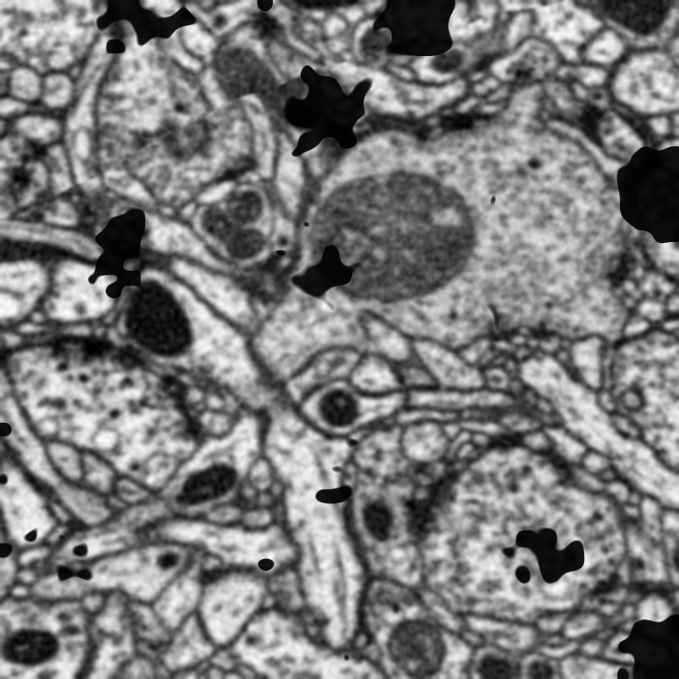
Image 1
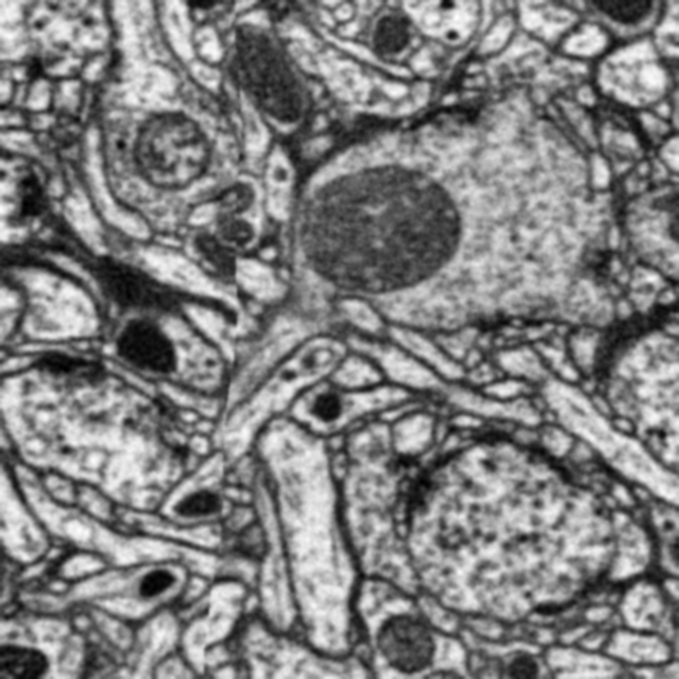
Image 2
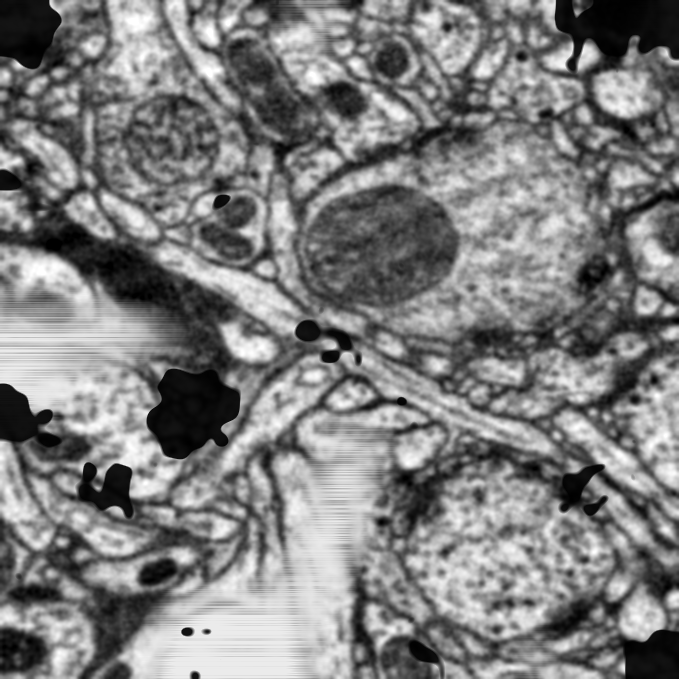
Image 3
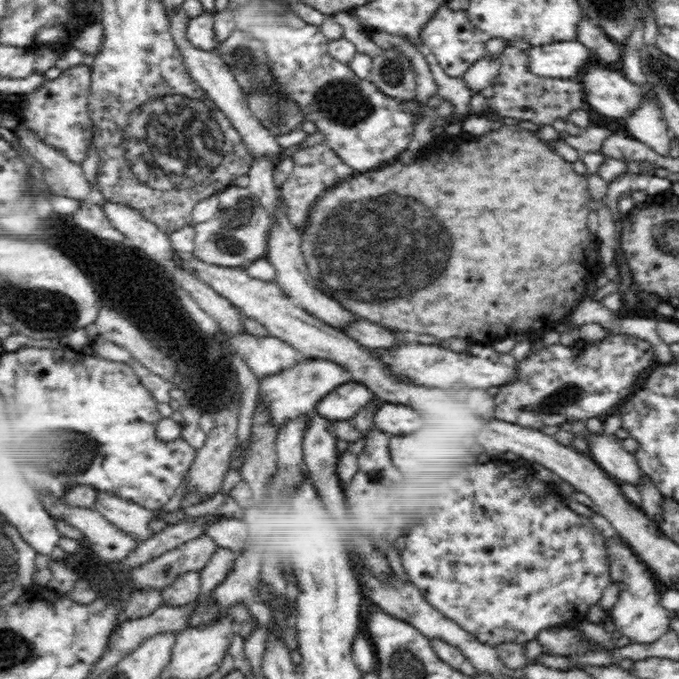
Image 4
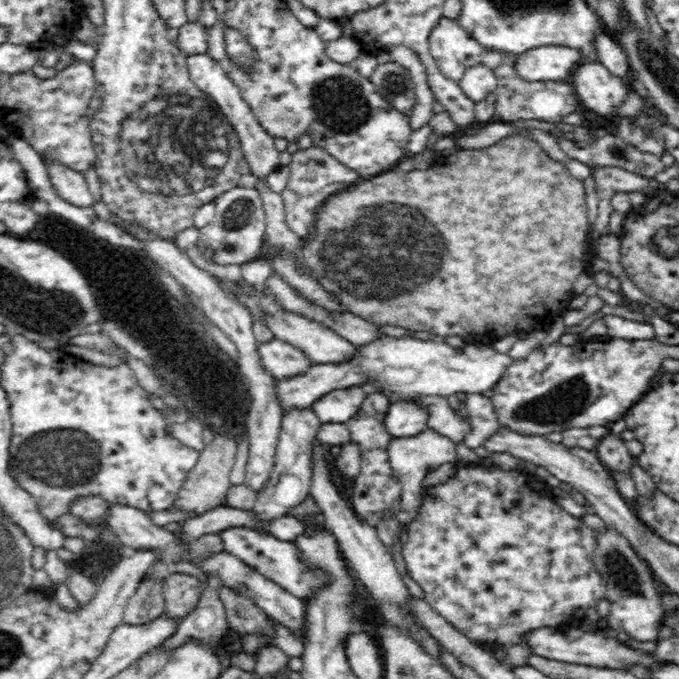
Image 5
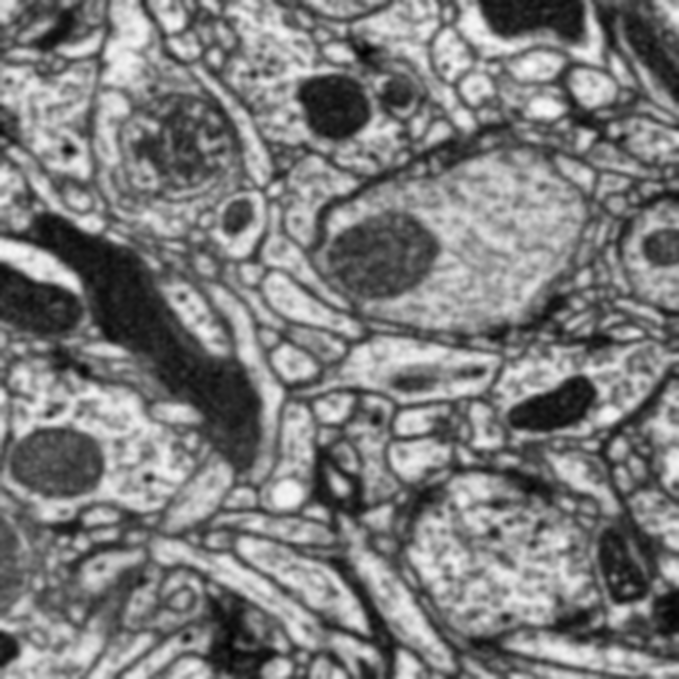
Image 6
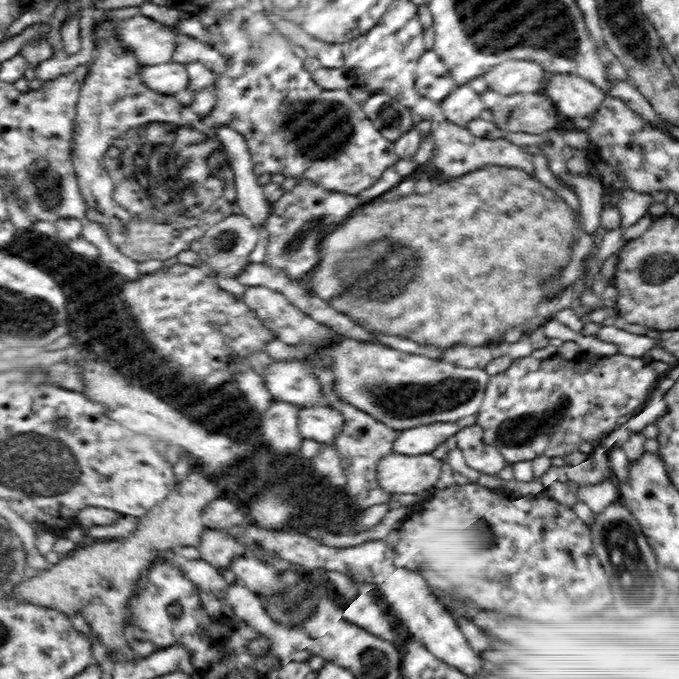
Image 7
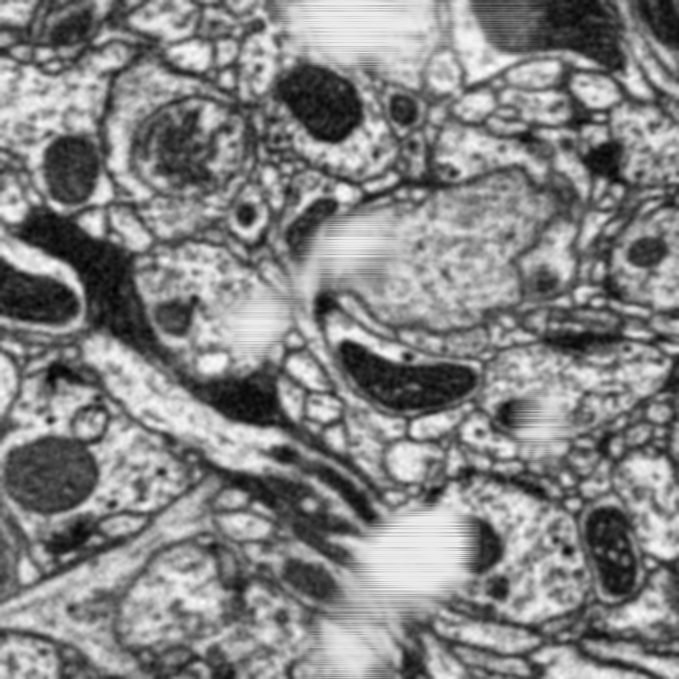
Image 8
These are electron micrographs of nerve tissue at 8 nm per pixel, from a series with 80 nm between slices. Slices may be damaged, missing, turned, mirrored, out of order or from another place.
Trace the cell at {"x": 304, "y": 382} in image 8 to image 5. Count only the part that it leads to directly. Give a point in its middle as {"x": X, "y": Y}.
{"x": 282, "y": 360}

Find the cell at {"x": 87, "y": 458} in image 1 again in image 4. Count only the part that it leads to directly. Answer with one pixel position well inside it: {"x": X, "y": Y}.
{"x": 133, "y": 519}

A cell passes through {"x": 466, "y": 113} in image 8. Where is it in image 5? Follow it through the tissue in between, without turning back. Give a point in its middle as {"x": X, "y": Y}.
{"x": 479, "y": 81}

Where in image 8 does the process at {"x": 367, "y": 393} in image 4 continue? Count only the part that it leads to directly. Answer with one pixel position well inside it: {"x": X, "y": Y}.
{"x": 326, "y": 409}

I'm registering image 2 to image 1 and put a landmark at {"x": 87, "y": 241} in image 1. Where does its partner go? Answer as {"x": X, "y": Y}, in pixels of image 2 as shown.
{"x": 73, "y": 260}

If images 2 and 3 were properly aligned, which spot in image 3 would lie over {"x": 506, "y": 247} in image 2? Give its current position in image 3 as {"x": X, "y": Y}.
{"x": 505, "y": 261}

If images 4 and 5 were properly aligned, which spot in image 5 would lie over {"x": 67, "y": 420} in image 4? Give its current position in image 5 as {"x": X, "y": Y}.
{"x": 67, "y": 420}

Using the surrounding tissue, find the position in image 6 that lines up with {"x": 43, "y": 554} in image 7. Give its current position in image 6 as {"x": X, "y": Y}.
{"x": 50, "y": 565}

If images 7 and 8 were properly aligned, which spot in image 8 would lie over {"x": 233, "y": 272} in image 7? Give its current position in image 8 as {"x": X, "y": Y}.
{"x": 250, "y": 246}

